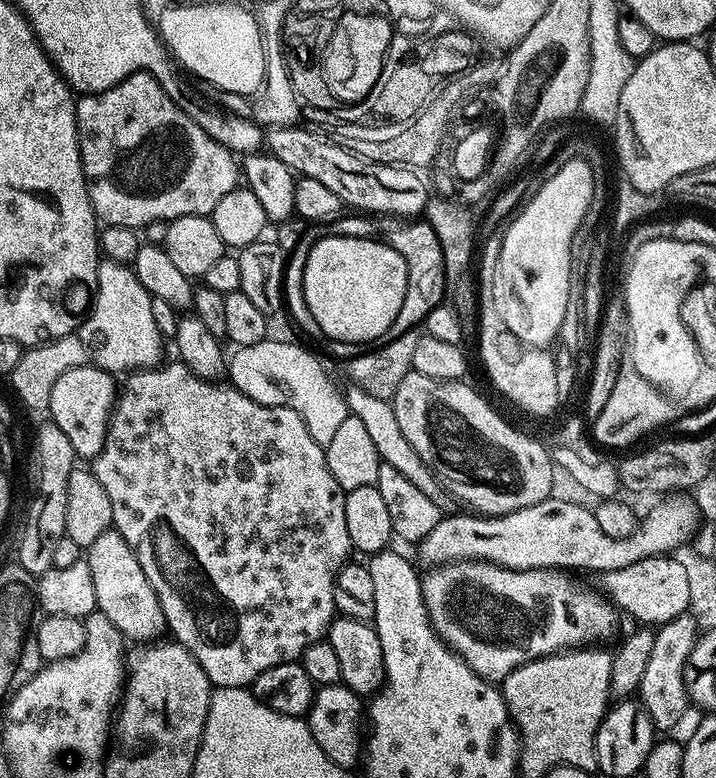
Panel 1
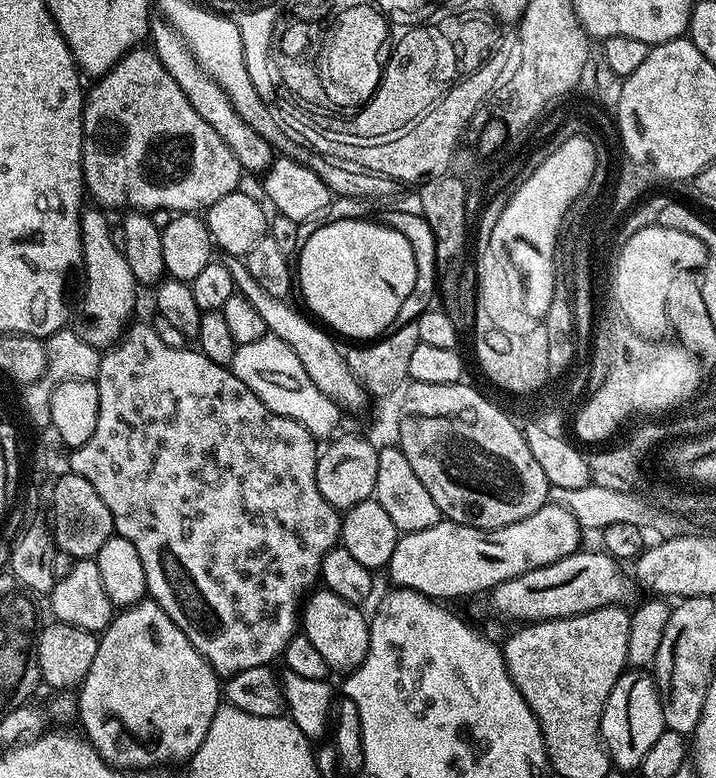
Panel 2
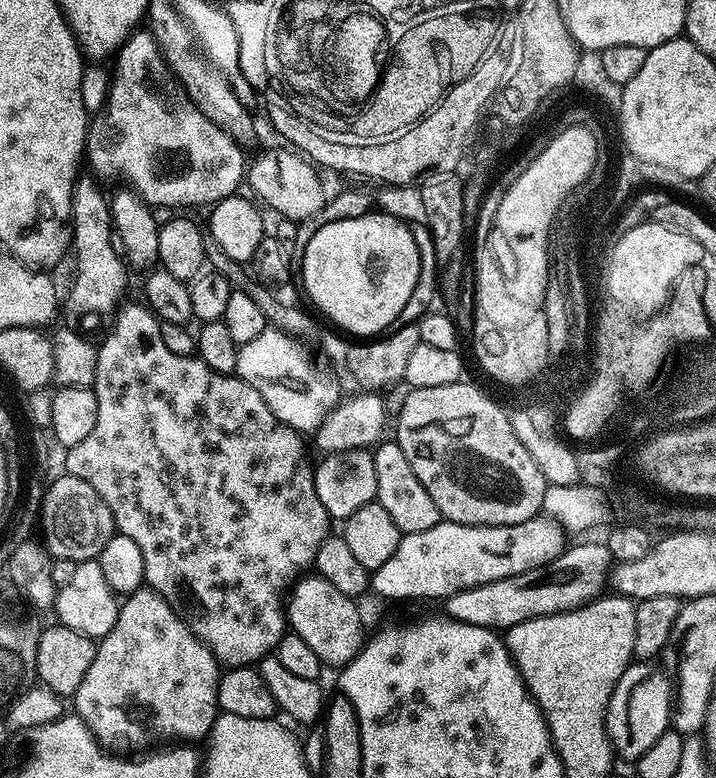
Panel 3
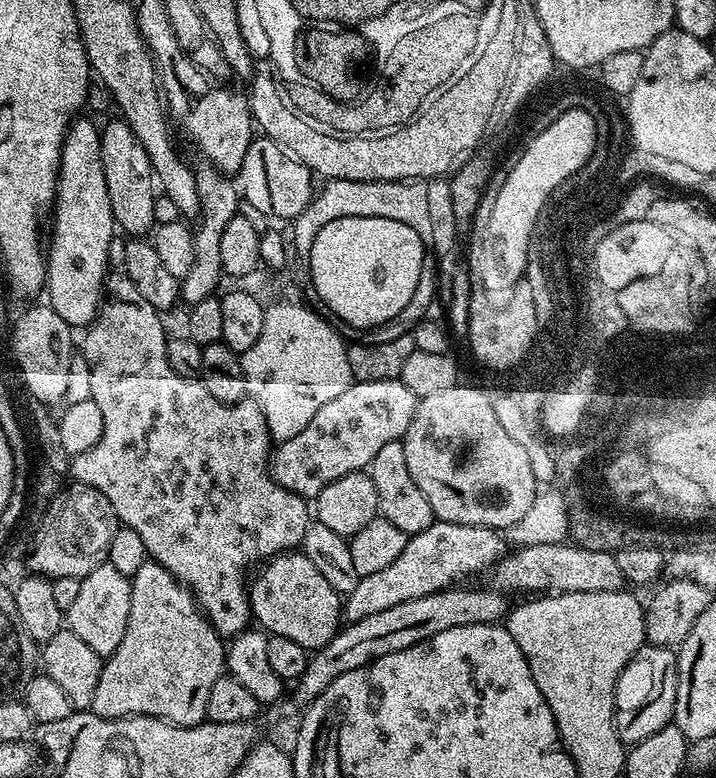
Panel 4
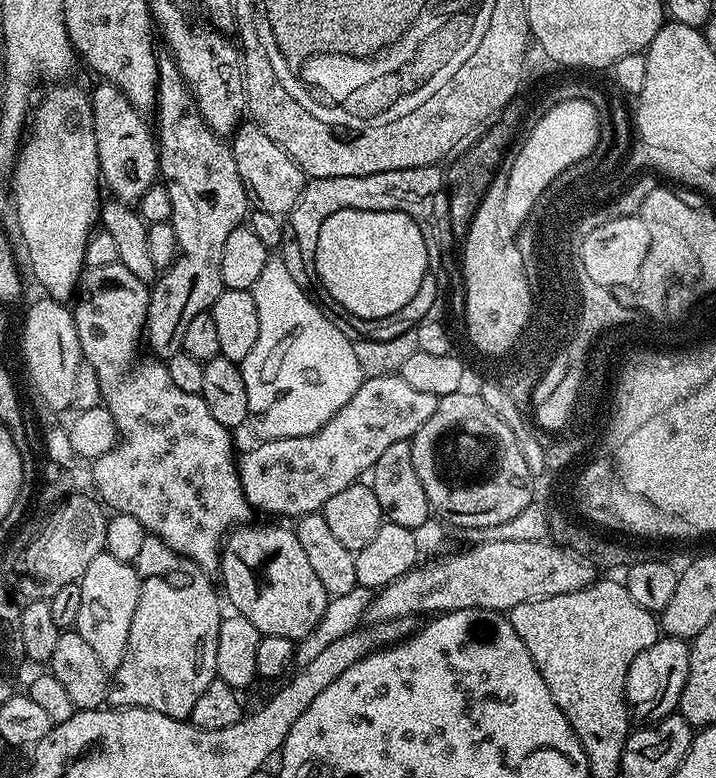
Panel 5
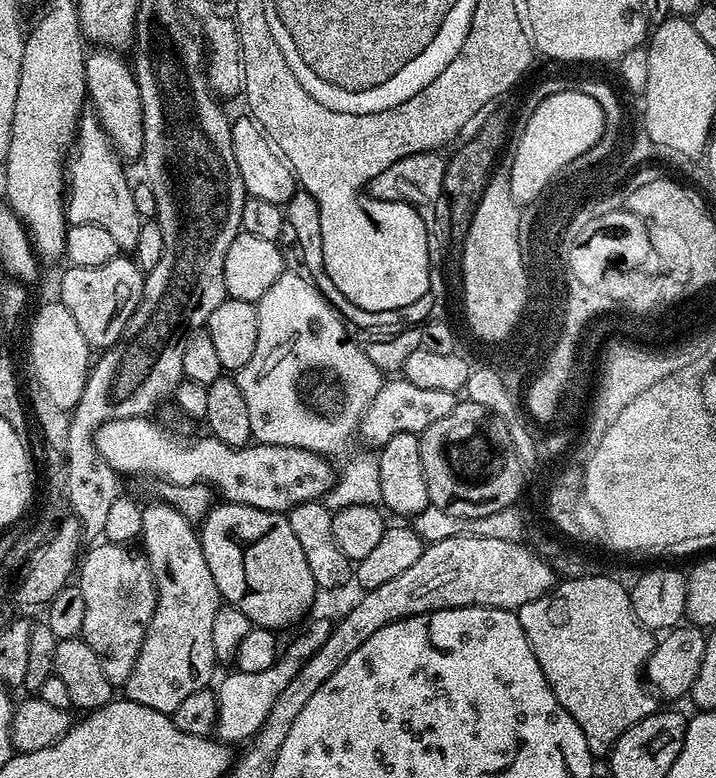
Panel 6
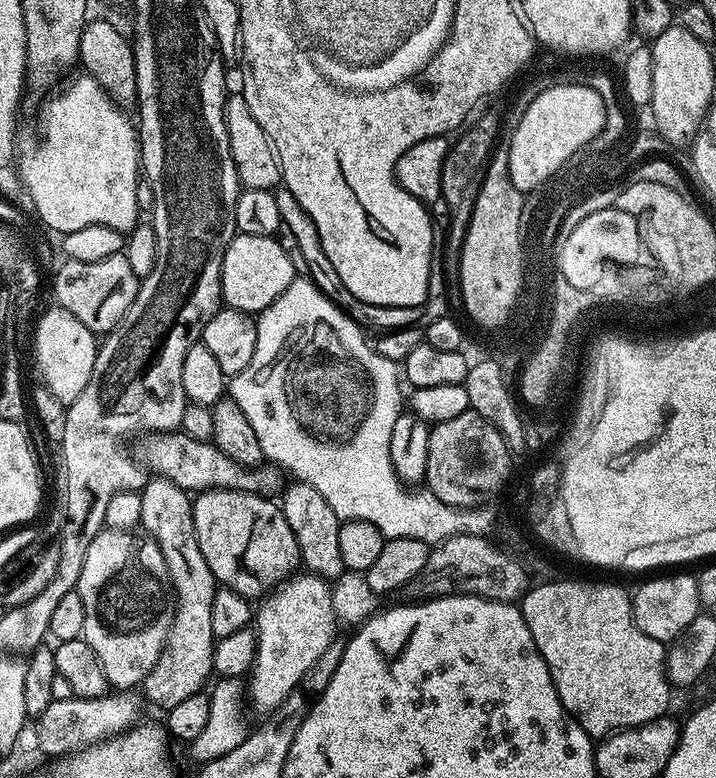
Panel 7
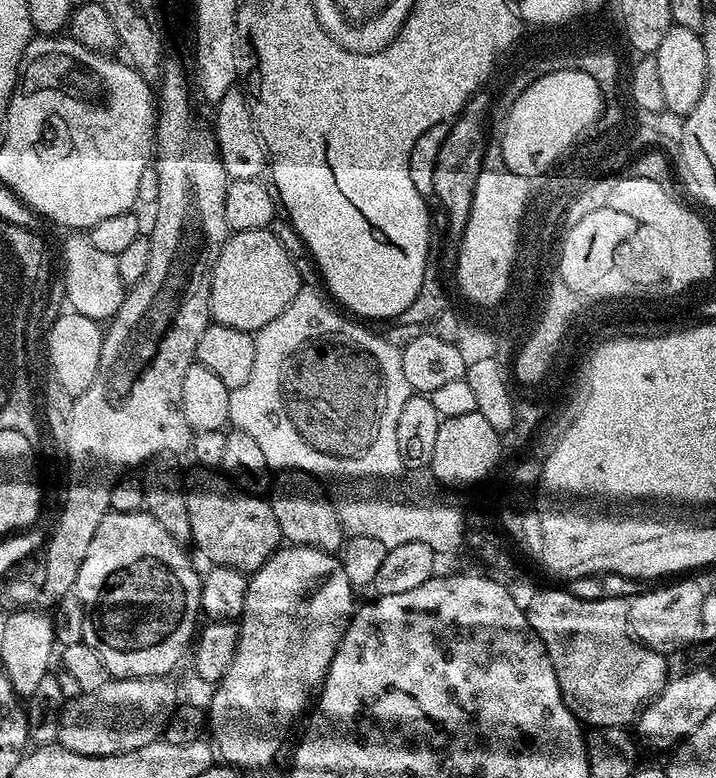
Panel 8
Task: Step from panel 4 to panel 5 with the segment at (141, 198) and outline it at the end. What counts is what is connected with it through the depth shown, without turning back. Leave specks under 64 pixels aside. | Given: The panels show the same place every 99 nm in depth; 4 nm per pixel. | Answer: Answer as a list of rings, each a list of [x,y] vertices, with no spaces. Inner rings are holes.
[[[107,82],[98,83],[96,89],[91,89],[90,99],[92,101],[92,113],[94,114],[94,142],[98,142],[98,162],[100,163],[100,174],[102,184],[108,188],[115,199],[123,204],[133,206],[139,205],[142,194],[150,190],[150,186],[157,183],[160,171],[160,157],[158,155],[158,141],[153,129],[143,120],[142,112],[132,105],[122,90]]]

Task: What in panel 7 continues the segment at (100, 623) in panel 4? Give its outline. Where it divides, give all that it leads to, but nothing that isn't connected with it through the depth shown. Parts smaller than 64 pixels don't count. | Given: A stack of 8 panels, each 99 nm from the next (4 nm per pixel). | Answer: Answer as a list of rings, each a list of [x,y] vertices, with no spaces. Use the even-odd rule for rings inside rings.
[[[113,528],[99,532],[94,542],[90,542],[90,550],[86,550],[82,578],[78,578],[76,587],[76,591],[82,594],[86,609],[86,626],[82,638],[90,646],[90,650],[98,654],[98,662],[102,662],[102,670],[106,670],[108,683],[116,690],[132,690],[135,689],[135,684],[136,687],[143,685],[144,679],[150,674],[150,670],[154,670],[168,645],[170,626],[176,613],[174,593],[164,581],[168,567],[166,558],[162,558],[162,550],[158,550],[155,540],[143,535],[132,535],[136,534],[131,531],[119,532]]]

